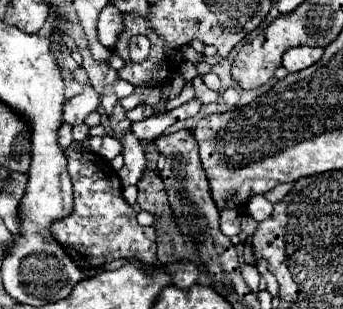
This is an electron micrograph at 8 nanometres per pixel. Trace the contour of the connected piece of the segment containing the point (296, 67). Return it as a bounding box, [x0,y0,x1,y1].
[283,46,323,72]

